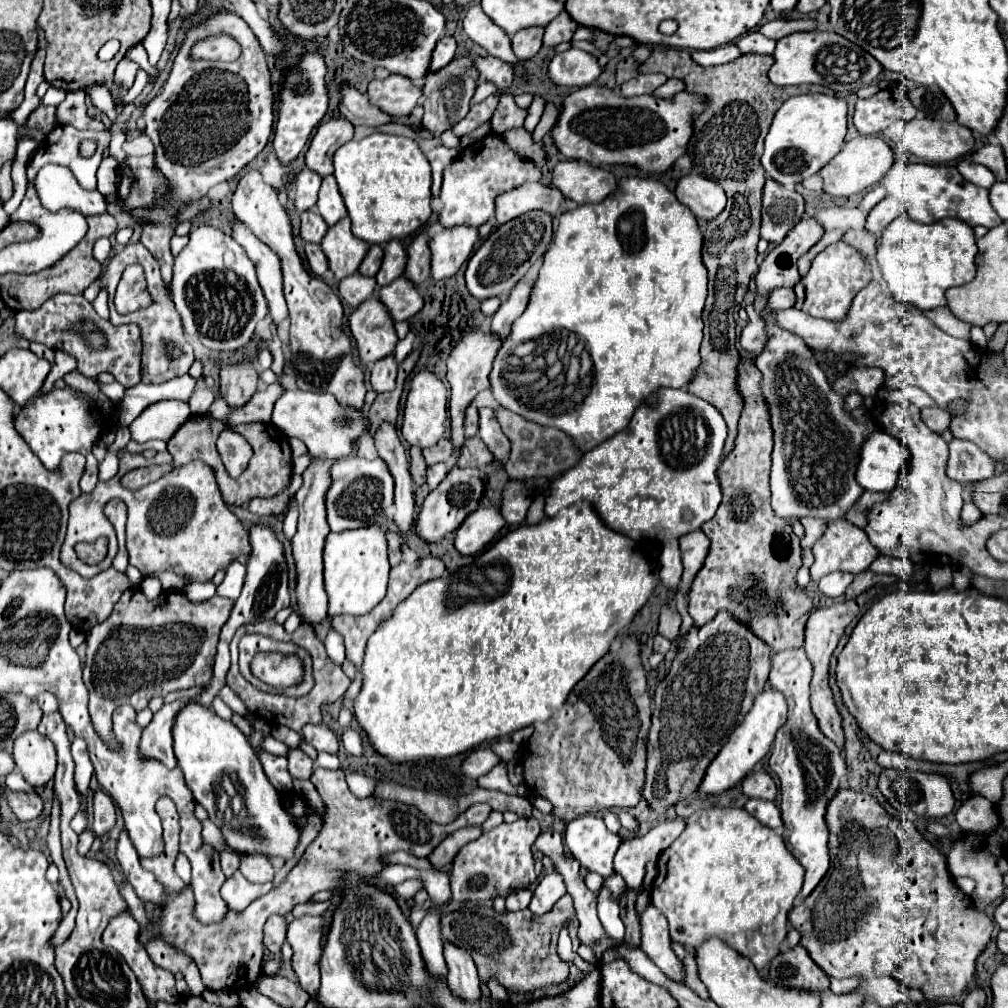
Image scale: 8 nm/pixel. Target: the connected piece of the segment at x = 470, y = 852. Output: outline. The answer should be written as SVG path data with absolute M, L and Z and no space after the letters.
M519 818L511 824L503 822L500 826L492 828L490 832L482 834L478 840L466 844L458 852L452 866L450 886L454 900L486 902L486 900L494 900L496 896L506 898L514 894L514 890L528 888L536 880L532 847L540 832L537 819Z

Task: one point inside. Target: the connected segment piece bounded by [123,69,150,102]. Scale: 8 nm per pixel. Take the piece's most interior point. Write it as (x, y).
(142, 79)

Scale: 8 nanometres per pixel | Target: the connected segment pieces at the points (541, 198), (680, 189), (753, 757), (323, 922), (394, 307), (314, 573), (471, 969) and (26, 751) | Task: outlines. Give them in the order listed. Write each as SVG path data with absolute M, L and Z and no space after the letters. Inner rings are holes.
M540 182L522 184L496 200L496 220L498 224L510 222L530 210L542 210L550 216L564 212L564 196L556 186L544 186Z
M684 176L676 186L678 200L692 210L696 218L714 220L726 206L726 194L722 186L702 176Z
M766 686L764 692L758 694L758 698L754 700L754 706L746 714L744 722L734 730L734 734L730 736L726 746L716 754L716 758L708 766L706 778L700 784L698 792L702 792L702 794L718 794L722 790L730 790L732 786L736 786L754 768L754 764L760 762L766 756L766 752L774 744L776 732L786 724L786 718L788 718L786 712L788 712L786 696L780 694L778 690L774 690L772 686Z
M302 916L294 918L288 924L288 942L294 950L292 966L298 974L300 986L314 994L320 986L320 956L322 956L322 938L330 918L326 916Z
M400 276L390 286L384 286L380 290L380 300L392 314L394 322L410 320L424 306L422 294L418 292L416 284L410 282L406 276Z
M312 462L306 472L304 472L304 484L302 488L296 492L296 504L300 510L300 518L298 518L298 530L292 538L292 546L294 546L294 560L296 560L296 576L298 576L298 584L296 584L296 596L298 596L298 610L300 616L310 622L316 624L326 616L326 608L328 608L328 598L324 592L324 580L322 580L322 550L324 550L324 540L330 532L328 522L326 522L326 508L324 508L324 496L326 490L330 488L330 466L334 462Z
M446 942L444 944L444 956L448 962L448 986L450 992L456 998L462 998L466 1002L476 1002L482 998L482 990L480 990L480 978L474 966L474 960L470 958L470 954L466 954L466 950L456 948L454 944Z
M38 732L20 734L14 740L12 758L14 758L18 770L22 772L24 780L28 784L32 784L32 786L44 786L46 782L50 782L54 778L54 772L56 772L56 750L54 750L54 744L48 738L42 738Z

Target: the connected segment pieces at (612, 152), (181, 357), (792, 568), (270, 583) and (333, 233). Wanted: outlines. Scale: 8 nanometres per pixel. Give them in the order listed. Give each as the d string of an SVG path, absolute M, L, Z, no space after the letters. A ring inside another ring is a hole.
M590 84L586 88L580 88L572 92L564 100L564 110L558 118L558 124L554 126L554 142L558 150L568 160L584 160L592 166L634 166L642 170L644 174L662 174L666 172L676 158L680 158L686 152L688 140L692 136L692 116L700 114L704 110L704 100L696 94L680 92L672 100L662 100L654 96L634 96L624 98L620 94L612 94L610 88L602 88L598 84Z
M128 244L120 254L116 254L104 276L102 276L102 288L106 288L108 292L108 302L110 302L110 324L138 324L140 330L142 330L142 344L144 344L144 356L142 356L142 380L146 384L160 384L160 382L166 382L170 378L176 378L176 376L182 376L188 372L188 368L192 366L194 362L194 354L192 354L192 346L186 342L184 338L184 332L182 332L182 322L178 318L178 312L174 308L174 302L172 298L168 296L168 292L164 290L164 284L162 284L162 278L160 278L160 270L158 270L158 262L154 262L152 254L140 244ZM130 264L140 264L144 268L144 276L146 276L146 284L148 284L148 292L150 296L154 298L154 304L146 310L138 310L138 312L132 312L132 314L118 314L116 308L114 308L114 290L118 286L118 280L120 280L120 274L126 266Z
M750 360L740 364L738 390L744 396L744 410L736 446L718 468L722 502L714 518L702 524L702 532L710 540L710 552L692 582L688 614L696 626L704 626L720 610L728 610L774 652L780 652L802 646L804 622L812 612L812 600L794 586L794 576L802 566L800 538L770 508L768 480L774 432L770 430L770 412L766 410L766 398L762 398L760 380L762 374Z
M256 524L254 528L250 528L250 558L246 564L246 580L242 586L242 594L240 598L234 602L234 608L230 612L228 622L222 626L222 634L220 634L220 642L218 642L218 654L216 654L216 664L214 664L214 680L210 682L210 686L206 686L204 694L196 698L196 702L210 706L212 698L218 694L218 690L224 686L224 676L226 670L230 668L230 650L228 644L234 636L234 632L238 630L238 626L242 626L244 622L252 622L264 616L274 618L274 614L286 606L290 606L290 592L288 592L288 566L286 566L286 558L284 558L284 544L278 540L276 532L272 528L266 528L262 524Z
M348 216L328 228L320 246L328 258L328 266L334 272L336 280L354 274L370 248L366 242L350 232Z

